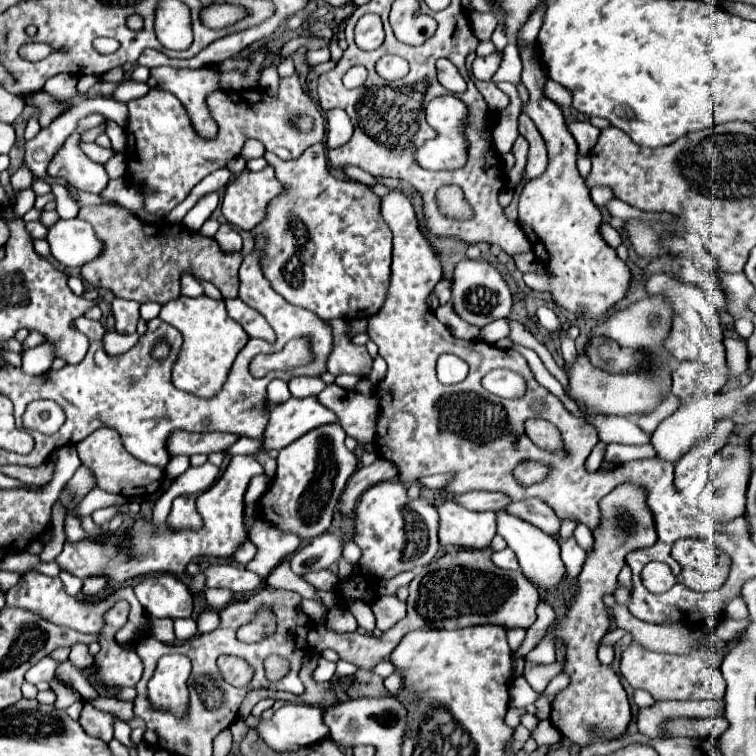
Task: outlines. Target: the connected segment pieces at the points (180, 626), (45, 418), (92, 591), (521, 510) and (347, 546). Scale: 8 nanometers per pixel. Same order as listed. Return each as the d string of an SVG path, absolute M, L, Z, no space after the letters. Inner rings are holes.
M179 619L179 621L175 621L175 635L177 635L179 641L191 639L197 631L197 623L194 619Z
M33 401L23 415L25 429L35 429L41 433L57 431L63 421L63 409L59 409L59 405L55 405L53 401Z
M89 577L89 579L85 579L85 585L82 587L83 595L87 599L91 599L97 593L101 593L105 589L105 585L107 585L107 581L103 577Z
M539 499L509 503L503 511L539 527L547 535L559 533L559 527L561 527L559 517L555 517L555 511L549 505L543 505L543 501L539 501Z
M347 539L347 541L343 543L343 557L345 557L347 561L351 561L351 563L357 563L357 561L359 561L361 549L355 545L353 539Z

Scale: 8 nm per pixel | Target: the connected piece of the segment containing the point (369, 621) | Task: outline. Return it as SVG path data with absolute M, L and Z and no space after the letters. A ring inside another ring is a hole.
M357 601L355 605L349 607L349 611L353 613L353 617L357 619L357 623L359 623L361 629L365 629L367 633L371 633L375 629L375 615L373 615L373 611L371 611L369 605Z

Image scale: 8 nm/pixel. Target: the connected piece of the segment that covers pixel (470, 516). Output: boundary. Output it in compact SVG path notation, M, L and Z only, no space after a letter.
M455 501L439 505L439 541L441 545L457 545L469 549L485 549L497 533L495 511L471 511Z

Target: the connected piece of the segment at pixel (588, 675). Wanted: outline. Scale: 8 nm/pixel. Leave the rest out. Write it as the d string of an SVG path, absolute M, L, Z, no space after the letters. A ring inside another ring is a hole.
M621 485L619 489L613 489L607 497L603 497L599 507L603 513L603 523L593 533L595 551L587 555L583 573L577 579L579 593L573 597L567 615L559 619L559 629L555 631L567 647L565 673L571 677L571 683L555 697L551 721L565 737L579 745L589 745L595 737L615 739L623 735L631 723L629 697L617 673L597 659L597 645L609 629L609 615L603 605L603 595L615 591L617 575L625 565L625 555L655 543L655 521L647 509L645 491L637 485Z

